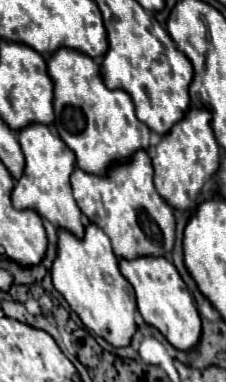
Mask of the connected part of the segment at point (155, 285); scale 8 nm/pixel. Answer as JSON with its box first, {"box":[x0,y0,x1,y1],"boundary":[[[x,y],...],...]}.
{"box":[119,258,201,350],"boundary":[[[135,258],[135,260],[121,260],[119,262],[123,276],[131,282],[135,296],[137,296],[137,308],[143,316],[143,320],[157,328],[167,342],[177,350],[191,350],[195,342],[199,342],[199,330],[201,330],[201,318],[193,304],[193,298],[187,290],[187,284],[179,276],[177,268],[167,258]]]}

